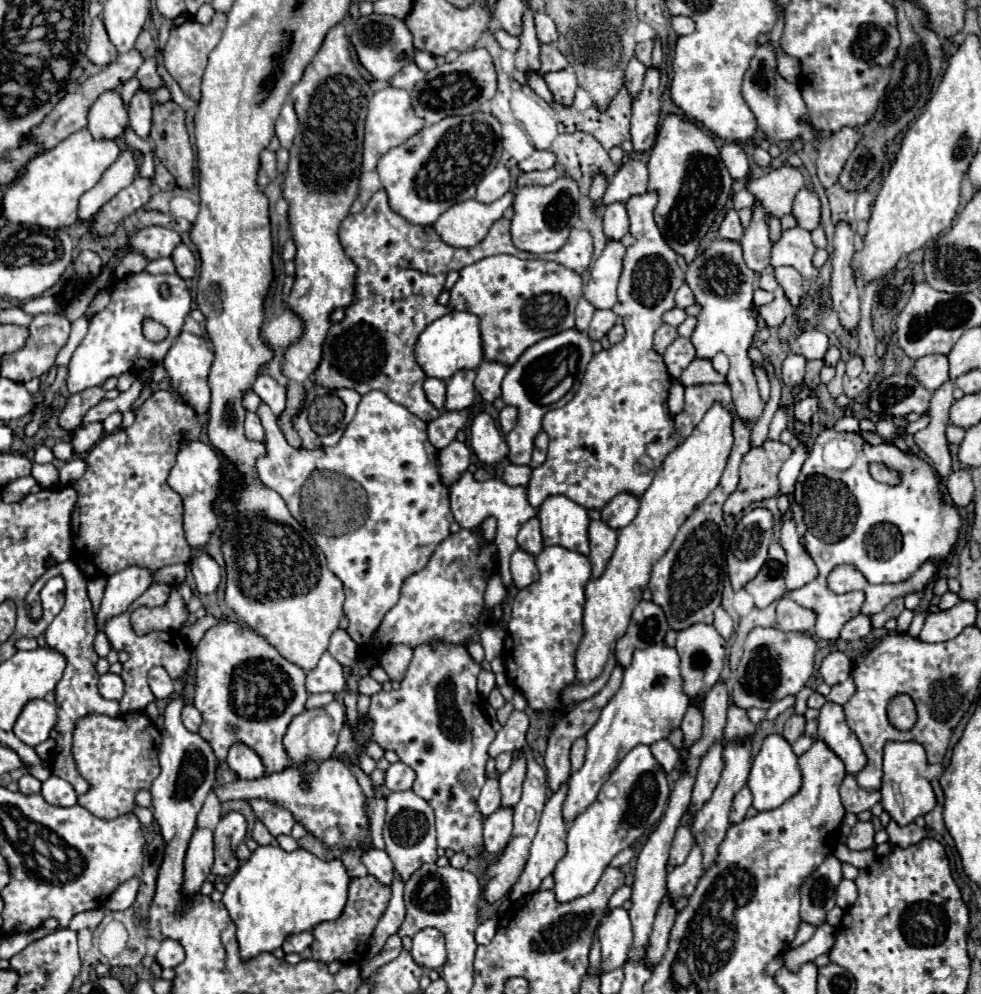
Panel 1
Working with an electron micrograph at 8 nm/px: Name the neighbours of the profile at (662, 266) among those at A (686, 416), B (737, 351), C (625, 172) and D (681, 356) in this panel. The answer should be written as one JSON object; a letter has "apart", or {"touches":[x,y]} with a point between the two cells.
{"A":{"touches":[704,384]},"B":{"touches":[703,357]},"C":{"touches":[635,195]},"D":{"touches":[683,369]}}

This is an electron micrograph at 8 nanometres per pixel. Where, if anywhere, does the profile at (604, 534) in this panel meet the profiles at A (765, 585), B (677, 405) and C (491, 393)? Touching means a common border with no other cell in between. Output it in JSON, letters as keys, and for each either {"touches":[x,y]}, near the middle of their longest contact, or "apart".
{"A":"apart","B":"apart","C":"apart"}

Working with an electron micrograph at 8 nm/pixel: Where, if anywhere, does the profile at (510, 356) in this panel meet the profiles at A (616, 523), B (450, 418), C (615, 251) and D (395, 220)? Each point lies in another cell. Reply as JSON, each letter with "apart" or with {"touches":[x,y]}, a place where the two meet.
{"A":"apart","B":"apart","C":{"touches":[582,287]},"D":{"touches":[473,262]}}

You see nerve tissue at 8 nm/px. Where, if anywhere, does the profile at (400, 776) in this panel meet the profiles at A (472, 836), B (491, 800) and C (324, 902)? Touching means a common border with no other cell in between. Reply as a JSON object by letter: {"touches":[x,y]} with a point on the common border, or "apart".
{"A":{"touches":[412,769]},"B":"apart","C":"apart"}

